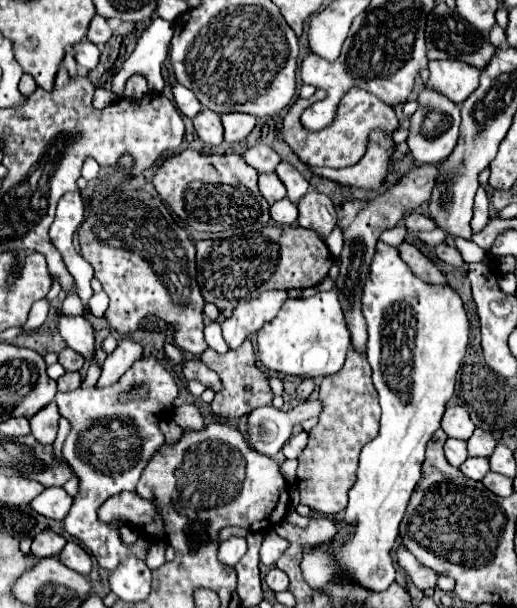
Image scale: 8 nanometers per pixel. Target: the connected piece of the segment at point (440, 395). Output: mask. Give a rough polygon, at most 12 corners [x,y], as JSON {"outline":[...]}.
{"outline":[[377,242],[365,280],[381,432],[333,542],[323,590],[395,582],[391,548],[441,428],[469,320]]}

